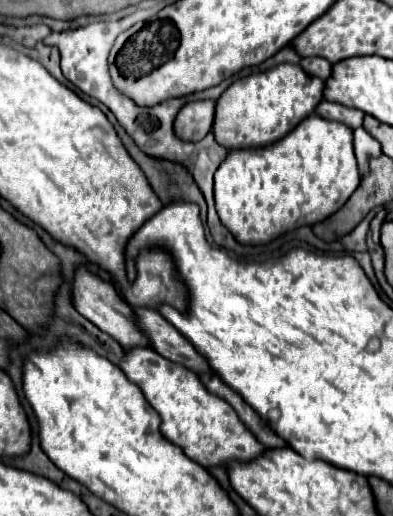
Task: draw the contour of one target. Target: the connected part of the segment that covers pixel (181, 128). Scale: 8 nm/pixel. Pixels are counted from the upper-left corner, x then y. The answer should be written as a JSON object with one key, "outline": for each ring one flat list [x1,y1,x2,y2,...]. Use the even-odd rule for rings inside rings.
{"outline":[[215,100,187,102,175,118,175,134,183,140,201,140,211,132,215,120]]}

